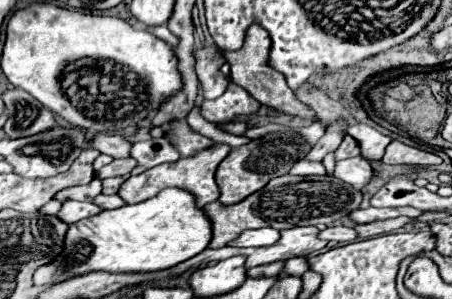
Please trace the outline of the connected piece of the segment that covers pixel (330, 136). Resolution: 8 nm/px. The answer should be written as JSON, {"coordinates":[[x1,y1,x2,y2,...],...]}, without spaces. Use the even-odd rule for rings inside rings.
{"coordinates":[[337,121,337,123,331,123,333,129,327,129,325,135,319,139,319,143,307,153,307,161,323,161,323,157,327,153,333,153,341,141,343,141,343,133,341,129,347,129,347,123,345,121]]}

